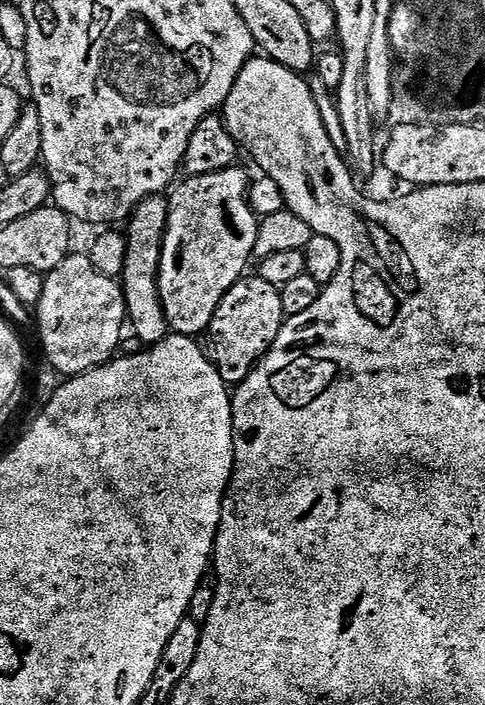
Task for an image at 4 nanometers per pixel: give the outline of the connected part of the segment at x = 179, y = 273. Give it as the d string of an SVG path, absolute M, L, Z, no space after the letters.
M240 166L185 181L171 193L168 205L160 297L169 329L178 336L200 338L211 329L222 298L245 275L244 267L256 250L260 220L250 203L250 176Z

